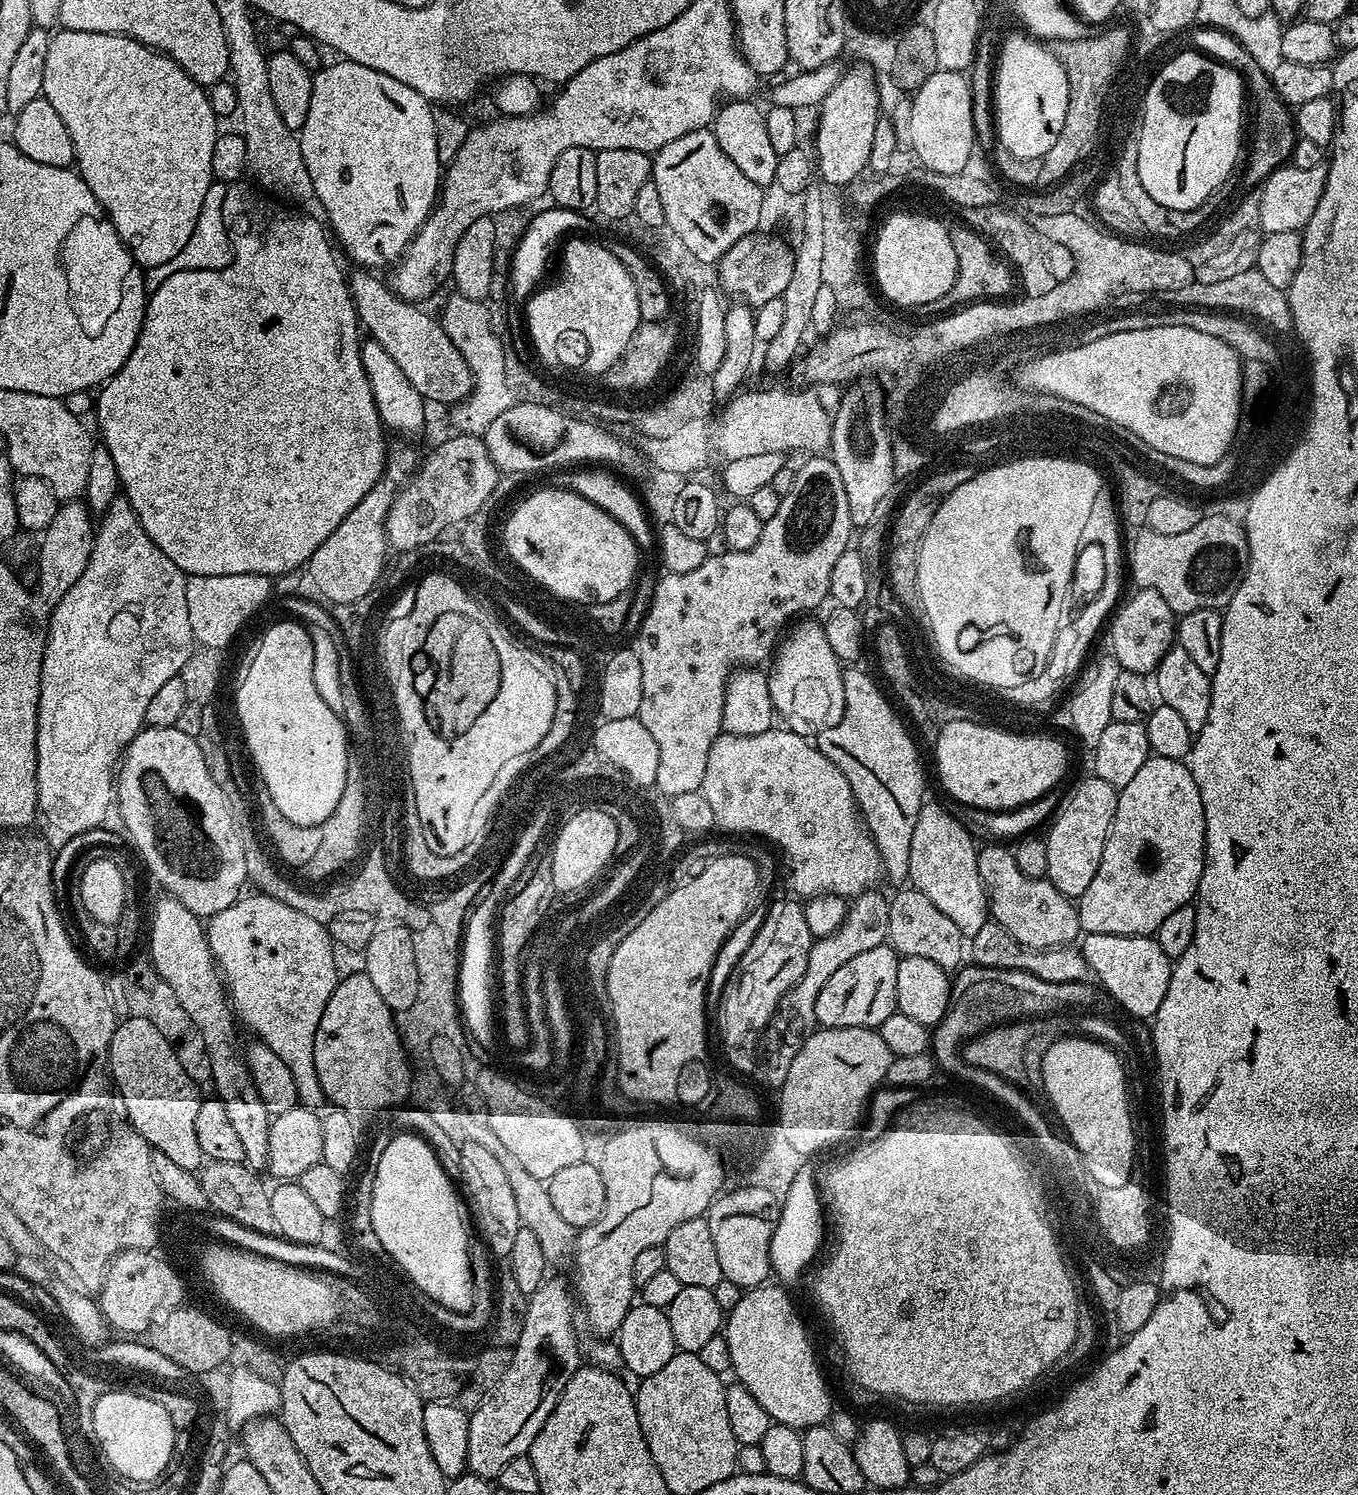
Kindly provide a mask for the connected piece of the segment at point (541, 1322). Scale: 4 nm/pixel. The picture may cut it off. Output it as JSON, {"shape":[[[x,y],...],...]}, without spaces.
{"shape":[[[545,1279],[544,1285],[528,1301],[526,1318],[522,1326],[522,1338],[511,1349],[511,1360],[502,1374],[500,1384],[492,1395],[478,1406],[468,1417],[470,1442],[468,1443],[467,1471],[474,1476],[485,1478],[499,1477],[502,1466],[508,1465],[514,1458],[527,1456],[538,1430],[550,1418],[554,1406],[560,1401],[566,1382],[581,1367],[580,1348],[576,1345],[576,1332],[572,1329],[572,1300],[560,1280]]]}

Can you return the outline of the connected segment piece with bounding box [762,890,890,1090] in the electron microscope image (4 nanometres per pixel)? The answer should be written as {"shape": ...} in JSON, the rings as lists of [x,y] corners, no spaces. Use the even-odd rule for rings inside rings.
{"shape":[[[880,890],[862,893],[848,904],[848,913],[842,926],[838,926],[834,934],[821,936],[813,943],[806,962],[806,974],[802,974],[799,982],[782,997],[772,1021],[762,1033],[764,1080],[772,1090],[779,1090],[786,1082],[786,1074],[790,1074],[790,1066],[803,1046],[805,1036],[817,1027],[816,1003],[818,994],[822,994],[822,986],[826,986],[830,977],[842,966],[846,966],[850,958],[858,958],[858,954],[863,954],[865,950],[874,950],[874,946],[882,946],[887,941],[890,930],[889,903],[889,897],[884,897]]]}

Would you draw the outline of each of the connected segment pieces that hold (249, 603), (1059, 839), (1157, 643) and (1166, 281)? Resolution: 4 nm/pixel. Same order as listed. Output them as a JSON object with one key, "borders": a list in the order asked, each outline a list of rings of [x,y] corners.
{"borders":[[[[224,574],[188,576],[186,610],[190,611],[191,633],[206,644],[224,644],[242,618],[264,598],[272,596],[271,577],[258,574]]],[[[1088,774],[1072,789],[1065,791],[1060,800],[1060,807],[1050,820],[1052,829],[1046,833],[1046,859],[1048,874],[1046,879],[1069,898],[1078,898],[1090,886],[1098,866],[1102,862],[1102,850],[1106,850],[1108,835],[1114,822],[1118,806],[1118,789],[1110,782],[1102,782],[1094,774]]],[[[1140,588],[1111,617],[1112,648],[1110,654],[1125,672],[1137,672],[1143,676],[1155,673],[1158,662],[1174,647],[1177,613],[1166,606],[1166,598],[1153,588]]],[[[1079,211],[1053,214],[1052,219],[1040,220],[1039,229],[1050,244],[1061,244],[1074,254],[1074,270],[1064,280],[1064,292],[1056,300],[1056,308],[1068,308],[1075,314],[1096,314],[1115,296],[1127,292],[1169,292],[1176,294],[1184,280],[1188,280],[1188,264],[1180,256],[1167,256],[1166,250],[1142,247],[1135,239],[1113,234],[1091,224],[1079,216]]]]}

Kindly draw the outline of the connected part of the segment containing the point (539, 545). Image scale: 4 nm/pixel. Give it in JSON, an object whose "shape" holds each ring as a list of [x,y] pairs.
{"shape":[[[551,486],[530,493],[509,514],[504,524],[504,548],[529,581],[538,578],[542,586],[556,588],[557,594],[573,596],[574,602],[585,606],[608,602],[629,591],[638,575],[636,563],[642,557],[631,534],[610,514],[576,493]]]}

